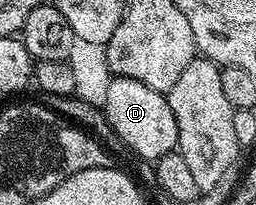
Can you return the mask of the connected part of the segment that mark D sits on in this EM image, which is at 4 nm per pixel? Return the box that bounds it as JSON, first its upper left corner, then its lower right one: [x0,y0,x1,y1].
[101,76,179,159]

